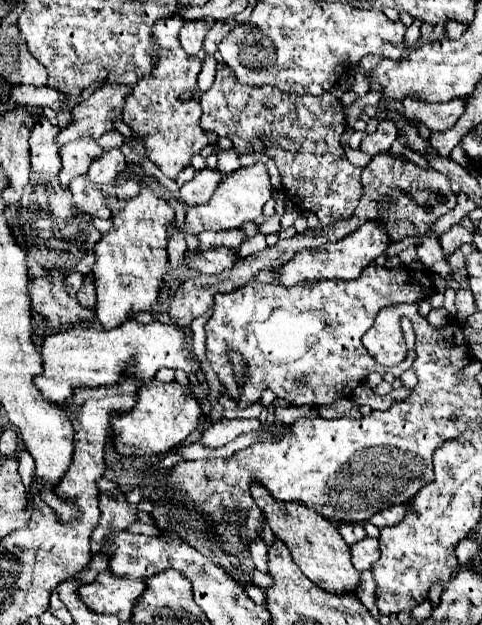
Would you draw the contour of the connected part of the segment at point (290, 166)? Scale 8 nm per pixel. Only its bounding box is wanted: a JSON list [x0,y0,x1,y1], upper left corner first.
[201,64,361,225]

